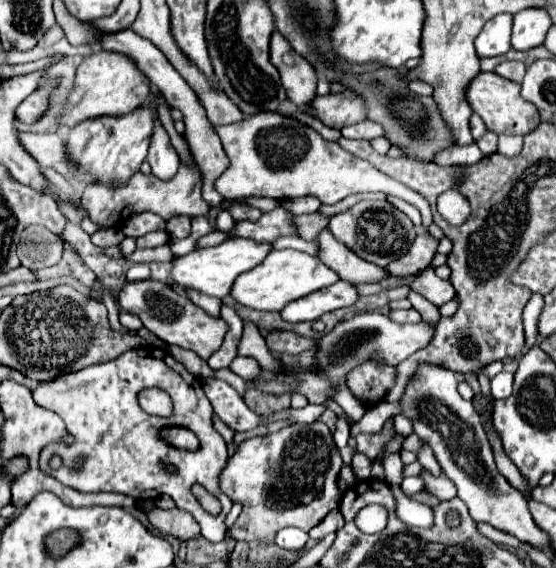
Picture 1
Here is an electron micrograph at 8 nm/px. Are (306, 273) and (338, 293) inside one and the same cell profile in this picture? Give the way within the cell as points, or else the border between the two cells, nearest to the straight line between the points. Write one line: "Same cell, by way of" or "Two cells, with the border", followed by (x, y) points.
Two cells, with the border (281, 312), (288, 303), (306, 298), (306, 295), (314, 294), (314, 291), (334, 285), (339, 279)

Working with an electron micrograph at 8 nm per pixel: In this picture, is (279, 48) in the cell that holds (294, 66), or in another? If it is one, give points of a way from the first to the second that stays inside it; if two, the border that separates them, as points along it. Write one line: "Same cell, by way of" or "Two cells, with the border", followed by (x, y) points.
Same cell, by way of (279, 62)

